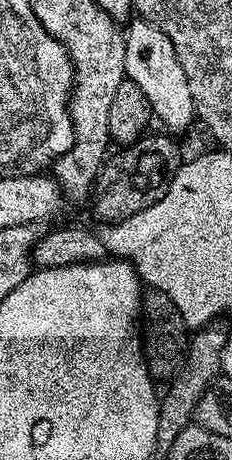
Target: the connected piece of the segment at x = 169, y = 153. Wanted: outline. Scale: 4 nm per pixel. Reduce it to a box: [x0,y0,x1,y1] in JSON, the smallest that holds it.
[94,133,181,224]

